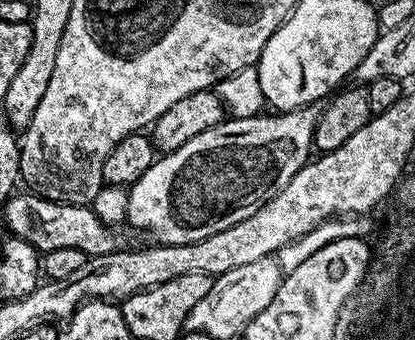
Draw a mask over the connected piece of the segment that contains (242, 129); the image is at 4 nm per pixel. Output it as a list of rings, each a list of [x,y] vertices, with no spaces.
[[[304,108],[264,112],[257,118],[228,117],[218,122],[205,132],[185,140],[181,148],[168,150],[156,157],[155,163],[129,188],[126,221],[152,234],[156,243],[165,246],[200,242],[205,240],[205,236],[213,236],[213,232],[233,228],[233,224],[245,220],[245,216],[253,216],[257,208],[269,204],[269,200],[273,200],[273,196],[293,180],[299,167],[307,165],[313,154],[315,123],[319,116],[318,109]]]

